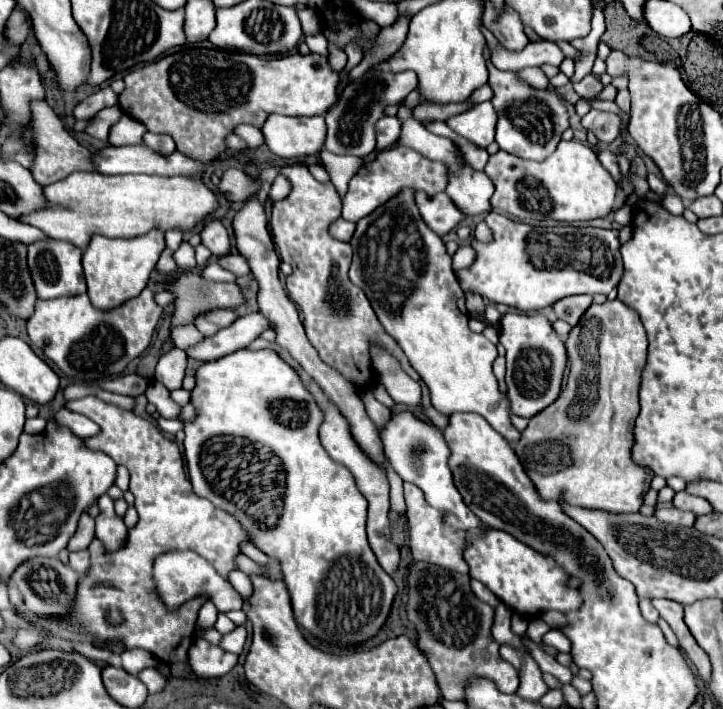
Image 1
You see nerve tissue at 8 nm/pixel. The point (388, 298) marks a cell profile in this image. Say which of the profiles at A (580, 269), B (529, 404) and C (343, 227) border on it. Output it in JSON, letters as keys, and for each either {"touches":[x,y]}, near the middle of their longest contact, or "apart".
{"A":{"touches":[458,283]},"B":{"touches":[508,403]},"C":{"touches":[353,232]}}

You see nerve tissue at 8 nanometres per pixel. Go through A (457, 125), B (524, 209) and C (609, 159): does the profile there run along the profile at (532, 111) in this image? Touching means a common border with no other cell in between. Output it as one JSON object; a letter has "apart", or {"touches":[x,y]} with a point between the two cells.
{"A":{"touches":[497,118]},"B":{"touches":[530,159]},"C":"apart"}

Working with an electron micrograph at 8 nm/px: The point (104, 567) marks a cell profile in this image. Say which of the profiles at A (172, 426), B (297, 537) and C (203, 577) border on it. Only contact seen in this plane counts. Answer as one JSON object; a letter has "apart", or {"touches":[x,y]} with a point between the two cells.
{"A":{"touches":[162,432]},"B":{"touches":[209,500]},"C":{"touches":[190,599]}}

